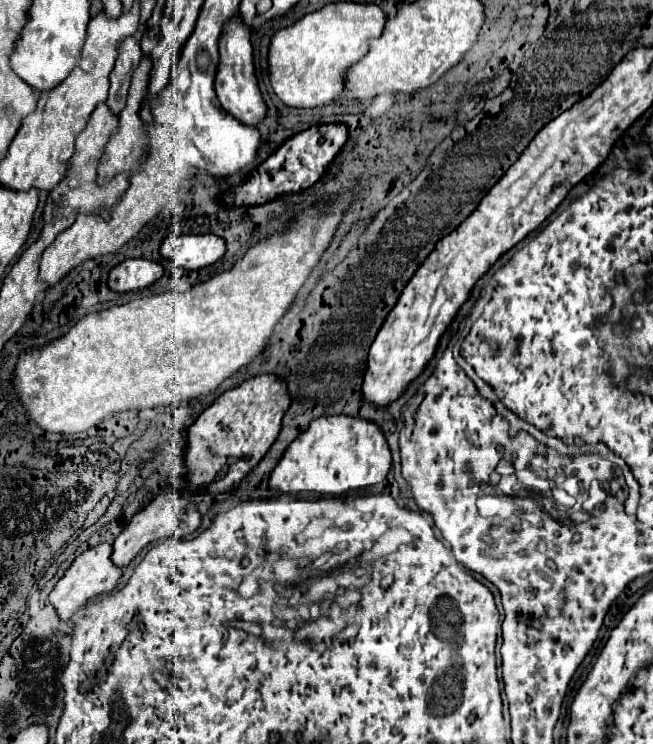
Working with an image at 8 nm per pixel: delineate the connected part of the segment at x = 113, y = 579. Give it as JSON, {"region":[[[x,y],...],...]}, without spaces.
{"region":[[[101,542],[97,546],[87,548],[83,554],[79,554],[73,560],[73,564],[67,568],[65,576],[55,584],[53,592],[49,594],[49,600],[57,608],[57,614],[59,614],[59,618],[63,622],[71,620],[73,614],[77,614],[79,610],[83,610],[83,606],[87,604],[87,600],[91,600],[93,596],[115,590],[117,580],[121,578],[121,568],[117,564],[113,564],[111,552],[113,552],[113,548],[107,542]]]}

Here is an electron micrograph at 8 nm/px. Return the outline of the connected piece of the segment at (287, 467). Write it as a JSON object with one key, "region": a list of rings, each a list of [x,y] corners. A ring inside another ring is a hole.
{"region":[[[321,416],[289,444],[283,458],[271,472],[269,488],[273,492],[287,494],[311,490],[329,496],[341,496],[349,490],[383,482],[389,468],[391,450],[383,430],[375,422],[351,416]]]}

